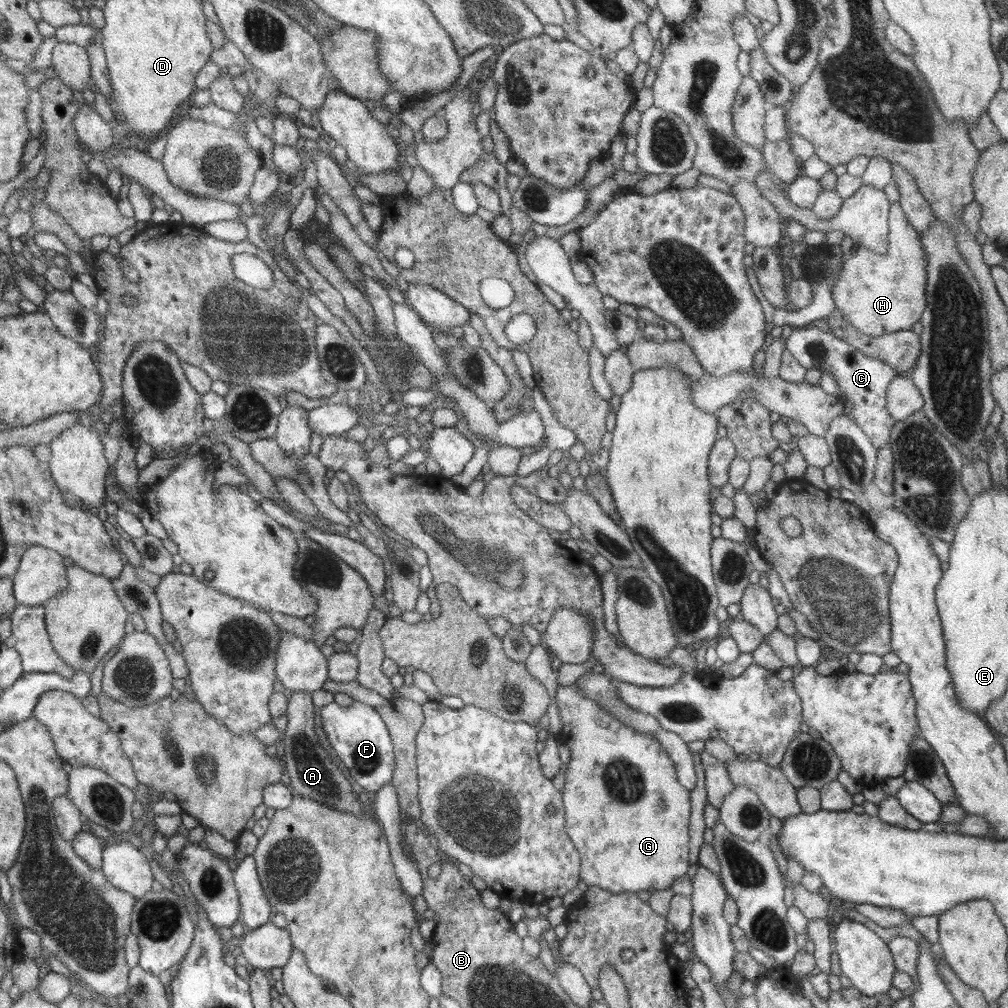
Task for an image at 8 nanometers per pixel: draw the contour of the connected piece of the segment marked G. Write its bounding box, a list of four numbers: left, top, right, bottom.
[556,684,690,893]

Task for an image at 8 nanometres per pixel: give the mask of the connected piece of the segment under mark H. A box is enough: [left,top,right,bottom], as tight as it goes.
[831,202,927,337]

